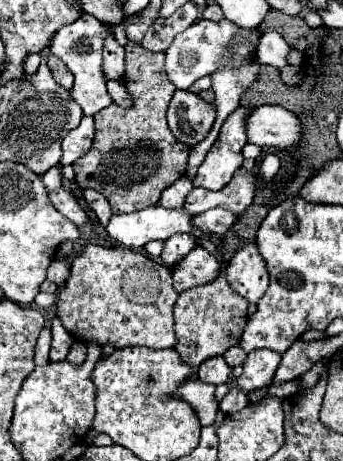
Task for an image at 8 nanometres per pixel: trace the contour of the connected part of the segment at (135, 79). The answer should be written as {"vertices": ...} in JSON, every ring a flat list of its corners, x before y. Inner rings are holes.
{"vertices":[[139,43,125,45,125,87,133,97,131,109,109,105,95,115,93,145,73,163,75,183,81,189,99,191,111,205,113,213,133,213,159,203,161,191,185,175,189,149,179,143,167,127,167,105,175,93,175,85,165,73,165,55,149,53]]}

